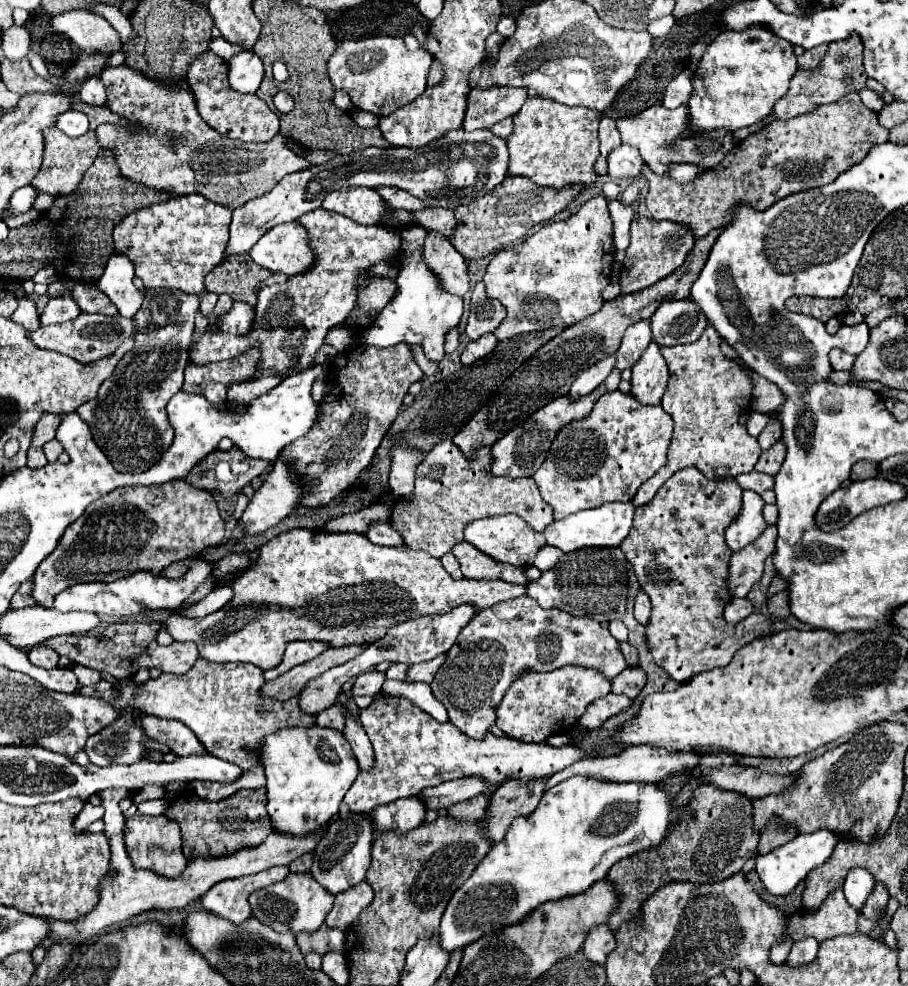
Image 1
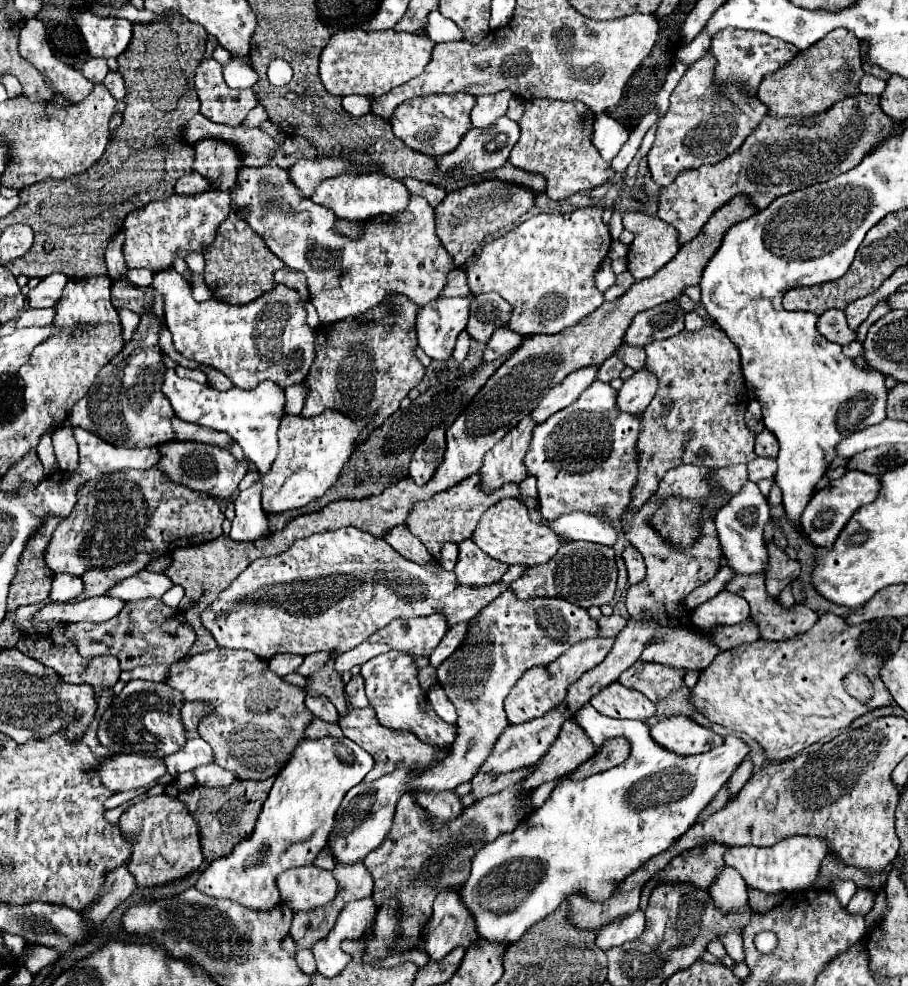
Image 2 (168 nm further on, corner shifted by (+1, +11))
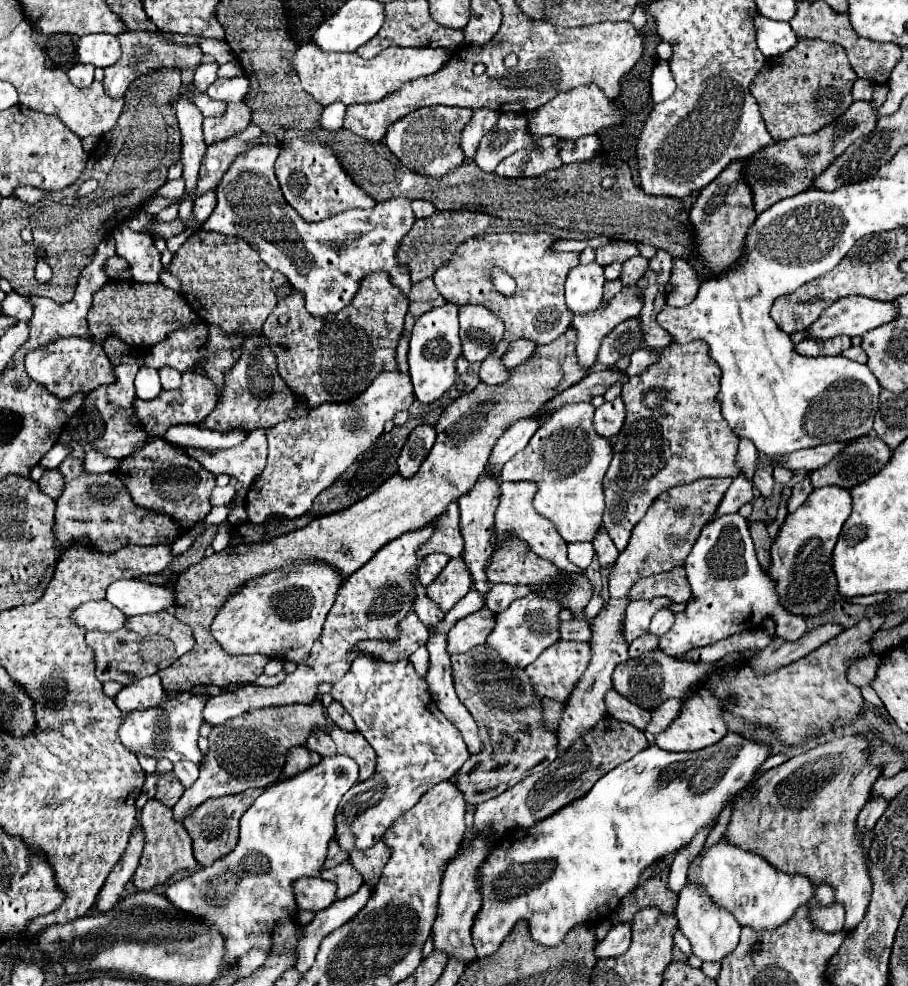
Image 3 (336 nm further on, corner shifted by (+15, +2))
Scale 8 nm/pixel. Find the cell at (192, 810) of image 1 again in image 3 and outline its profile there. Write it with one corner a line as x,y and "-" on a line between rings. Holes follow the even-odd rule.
254,788
254,790
248,790
248,792
234,794
234,796
220,796
220,798
206,800
204,804
200,804
200,808
196,808
196,812
192,812
192,816
182,820
184,828
188,830
188,834
192,838
194,858
200,866
210,866
212,862
226,856
236,846
236,842
238,842
238,822
240,822
242,814
250,808
250,804
262,792
264,792
262,788

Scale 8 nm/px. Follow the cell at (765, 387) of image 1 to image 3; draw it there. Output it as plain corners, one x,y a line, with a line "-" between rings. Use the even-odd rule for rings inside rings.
682,258
674,260
672,266
672,278
670,278
672,290
666,294
668,306
682,306
690,302
690,294
698,292
698,272

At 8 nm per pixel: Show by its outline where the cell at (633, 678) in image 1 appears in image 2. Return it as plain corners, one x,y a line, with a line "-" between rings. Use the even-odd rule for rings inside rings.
638,659
618,681
624,687
646,693
650,701
658,703
684,685
684,675
686,669
676,669
660,663
644,663

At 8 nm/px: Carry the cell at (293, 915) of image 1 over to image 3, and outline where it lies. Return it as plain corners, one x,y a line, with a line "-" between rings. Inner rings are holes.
300,878
292,882
292,890
298,910
320,912
334,902
336,884
322,878

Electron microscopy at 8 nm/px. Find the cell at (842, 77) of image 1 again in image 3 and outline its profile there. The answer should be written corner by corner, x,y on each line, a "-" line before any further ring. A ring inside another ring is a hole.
800,38
790,52
766,60
764,68
752,80
750,92
760,106
768,134
774,140
782,140
796,134
818,132
822,126
842,116
852,104
850,90
856,78
844,48
824,40

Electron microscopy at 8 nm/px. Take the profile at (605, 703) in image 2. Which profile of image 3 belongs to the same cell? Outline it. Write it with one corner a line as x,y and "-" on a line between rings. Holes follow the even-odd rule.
616,690
608,692
604,702
606,702
606,716
612,716
614,720
620,720
624,724
632,724
634,728
640,728
640,730
644,730
646,724
650,722
650,712
648,710
628,702

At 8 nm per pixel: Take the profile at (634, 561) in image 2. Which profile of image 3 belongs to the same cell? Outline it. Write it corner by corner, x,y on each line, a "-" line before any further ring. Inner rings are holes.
604,528
598,532
598,536
594,538
592,544
594,544
596,556
598,556
598,560
600,560
600,566
612,568
612,564
616,562
616,556
618,556
620,552
618,552
616,546
612,544
612,540
610,540
610,536
604,532

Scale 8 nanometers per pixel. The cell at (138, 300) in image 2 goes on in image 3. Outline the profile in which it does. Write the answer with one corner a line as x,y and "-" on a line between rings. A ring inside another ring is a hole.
110,280
100,292
94,294
92,308
88,312
90,334
96,342
102,342
108,334
118,334
130,342
136,350
146,352
150,346
162,342
170,332
196,322
198,316
186,304
186,300
174,290
158,284
140,284
134,280

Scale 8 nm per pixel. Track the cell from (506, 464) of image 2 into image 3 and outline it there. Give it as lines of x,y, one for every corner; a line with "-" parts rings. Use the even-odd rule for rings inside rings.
482,476
480,480
476,480
476,484
470,488
468,494
464,494
460,500
458,500
458,506
460,506
460,528
462,528
462,536
464,536
464,552
462,552
462,558
464,562
468,564
472,576
474,576
474,588
480,592
480,594
486,594
488,592
488,586
486,586
486,562
494,550
492,546
492,540
494,540
494,532
492,532
492,524
494,524
494,512
496,512
496,496
500,494
500,480
498,476

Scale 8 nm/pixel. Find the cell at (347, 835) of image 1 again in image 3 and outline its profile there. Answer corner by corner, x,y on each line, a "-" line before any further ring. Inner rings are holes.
358,656
346,676
338,680
332,690
332,698
342,702
348,714
354,718
358,732
370,742
370,746
376,752
378,758
378,772
368,778
366,782
354,784
342,798
338,810
336,810
336,842
344,852
352,850
368,850
372,848
384,832
390,828
390,824
410,810
420,796
432,788
434,784
442,780
450,780
454,772
470,758
470,752
460,736
460,732
440,714
436,704
432,702
428,694
428,686
422,678
416,676
412,664
408,660
400,662
382,662
374,660
370,656

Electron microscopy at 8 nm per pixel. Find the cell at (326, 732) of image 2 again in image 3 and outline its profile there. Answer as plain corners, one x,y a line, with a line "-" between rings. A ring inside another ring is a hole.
304,744
296,746
296,748
290,748
290,752
286,756
286,766
284,766
282,778
294,776
294,774
310,768
312,764
318,764
318,762
320,762
320,756
316,756
316,752
312,752

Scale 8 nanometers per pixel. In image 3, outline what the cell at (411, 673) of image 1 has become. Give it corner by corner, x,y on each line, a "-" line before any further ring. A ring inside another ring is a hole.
480,608
474,614
468,614
460,618
454,628
450,630
448,638
448,654
464,654
470,648
484,644
486,636
494,628
494,614
488,612
488,608

